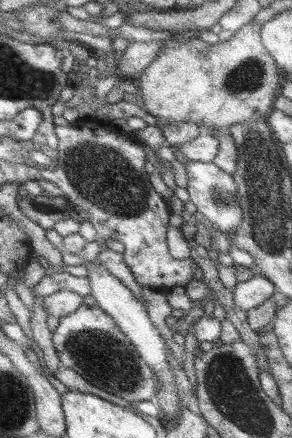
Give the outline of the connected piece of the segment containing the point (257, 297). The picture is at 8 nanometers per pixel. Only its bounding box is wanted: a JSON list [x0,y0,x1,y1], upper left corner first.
[231,274,276,311]

